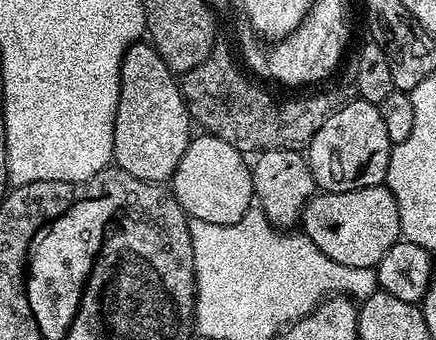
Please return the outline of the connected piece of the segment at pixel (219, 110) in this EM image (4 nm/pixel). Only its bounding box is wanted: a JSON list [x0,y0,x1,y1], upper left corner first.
[182,56,357,154]

